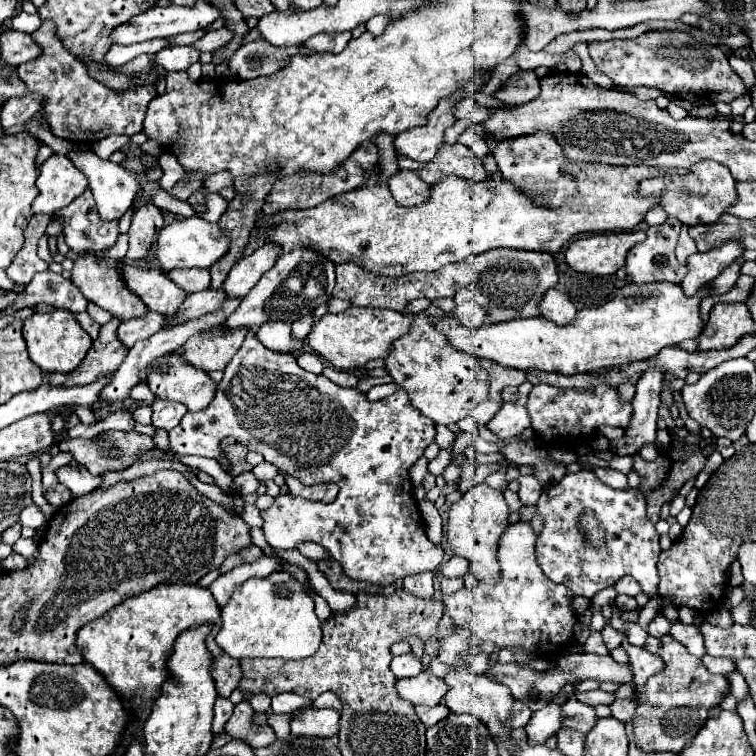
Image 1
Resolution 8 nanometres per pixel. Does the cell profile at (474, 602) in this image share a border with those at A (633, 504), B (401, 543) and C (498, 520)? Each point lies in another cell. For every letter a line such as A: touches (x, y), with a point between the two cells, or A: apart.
A: touches (545, 574)
B: apart
C: touches (497, 559)

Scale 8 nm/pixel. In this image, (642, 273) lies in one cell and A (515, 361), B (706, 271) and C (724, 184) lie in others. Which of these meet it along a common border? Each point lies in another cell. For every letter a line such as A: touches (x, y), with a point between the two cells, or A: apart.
A: touches (654, 281)
B: touches (686, 273)
C: touches (677, 219)

